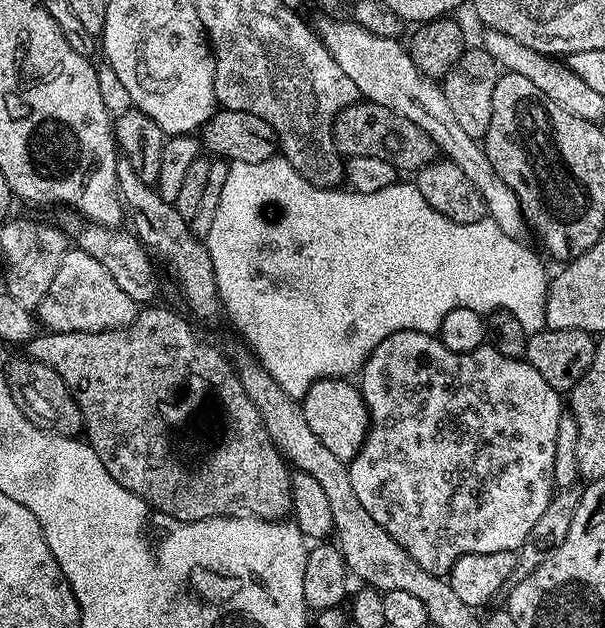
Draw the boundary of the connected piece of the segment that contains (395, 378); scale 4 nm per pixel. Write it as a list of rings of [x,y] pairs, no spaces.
[[[405,330],[404,332],[386,336],[385,339],[375,347],[370,358],[363,363],[361,375],[358,379],[359,378],[360,380],[357,380],[357,387],[365,398],[365,406],[367,407],[369,418],[371,419],[371,425],[369,426],[367,437],[361,446],[361,450],[349,461],[349,482],[353,482],[353,491],[357,494],[357,502],[361,502],[361,506],[365,506],[365,510],[369,510],[369,514],[373,514],[373,518],[377,518],[377,522],[381,527],[414,558],[417,562],[417,566],[429,570],[429,574],[433,574],[434,576],[446,577],[448,573],[450,573],[451,567],[457,562],[457,558],[465,558],[465,554],[515,552],[519,549],[525,542],[525,538],[529,538],[529,530],[533,530],[533,526],[537,526],[537,518],[541,518],[541,514],[545,514],[545,506],[549,506],[553,495],[551,471],[553,470],[553,454],[557,454],[557,426],[561,422],[561,418],[565,415],[564,401],[563,404],[559,401],[562,400],[560,393],[556,392],[553,386],[549,386],[549,382],[545,382],[545,378],[541,378],[541,374],[537,374],[537,370],[533,370],[533,366],[527,363],[526,359],[506,357],[490,346],[484,346],[472,352],[454,352],[442,344],[438,335],[430,332],[414,332],[413,330]]]

